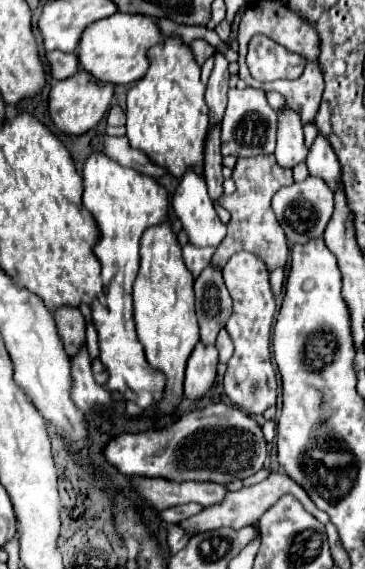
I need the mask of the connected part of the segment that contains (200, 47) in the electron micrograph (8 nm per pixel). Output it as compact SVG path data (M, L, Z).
M205 39L191 41L191 49L193 49L193 55L195 55L195 59L197 59L199 65L203 65L215 53L215 47L209 45Z

